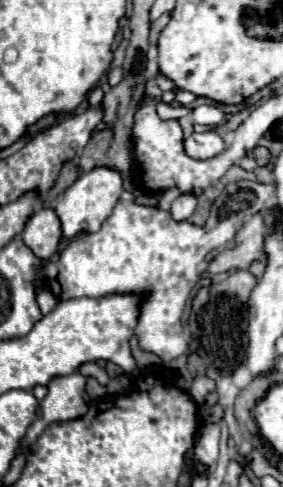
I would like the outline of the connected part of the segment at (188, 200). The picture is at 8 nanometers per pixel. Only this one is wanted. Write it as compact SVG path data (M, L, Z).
M181 194L173 204L171 204L171 216L181 222L189 220L197 208L197 198L193 194Z

